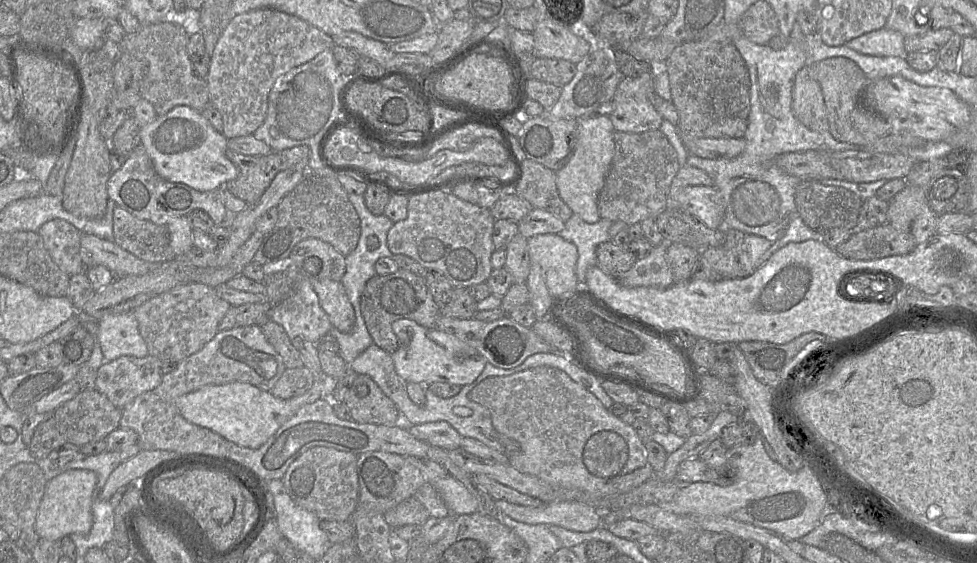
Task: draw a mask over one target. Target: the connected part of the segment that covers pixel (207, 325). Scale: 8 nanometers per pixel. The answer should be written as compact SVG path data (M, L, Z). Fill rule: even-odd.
M202 283L178 285L133 310L148 353L161 361L181 362L198 352L218 333L218 326L231 305L212 288Z

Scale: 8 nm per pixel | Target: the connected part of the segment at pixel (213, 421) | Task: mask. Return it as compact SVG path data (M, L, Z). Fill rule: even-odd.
M322 373L303 395L280 399L271 392L244 382L207 385L177 398L176 406L189 422L208 428L226 440L247 448L259 448L302 406L319 399L330 399L338 380Z

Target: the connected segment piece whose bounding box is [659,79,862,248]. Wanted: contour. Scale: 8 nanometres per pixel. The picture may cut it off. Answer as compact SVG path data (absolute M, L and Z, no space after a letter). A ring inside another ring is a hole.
M751 79L750 81L751 109L749 123L743 137L745 140L745 148L740 155L734 158L717 159L707 159L690 155L678 134L677 126L664 119L659 130L674 147L680 167L689 165L699 168L709 174L713 179L714 187L719 190L725 201L724 227L726 229L736 229L745 234L762 236L775 243L779 248L792 242L822 240L823 233L810 228L799 217L795 203L797 186L802 180L810 179L800 179L783 172L773 164L773 160L780 154L790 152L805 152L808 150L845 151L861 150L862 148L858 145L835 139L830 131L818 132L807 128L796 118L793 112L790 112L789 108L781 107L781 104L779 103L779 92L773 87L764 90L763 99L758 98L756 103L754 99L754 83Z

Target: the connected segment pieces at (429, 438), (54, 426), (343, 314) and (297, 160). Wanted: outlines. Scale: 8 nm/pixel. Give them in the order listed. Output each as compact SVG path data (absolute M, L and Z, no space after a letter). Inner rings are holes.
M445 421L406 426L411 435L432 446L449 450L460 449L462 436Z
M96 388L80 391L73 399L56 408L48 420L36 427L27 448L34 457L40 459L47 457L50 452L65 443L81 447L90 442L103 440L108 434L120 427L121 416L122 410Z
M311 281L320 306L328 315L333 327L341 332L350 332L355 325L355 313L341 281Z
M296 146L264 156L250 156L226 150L226 157L235 165L237 177L224 186L247 204L256 203L275 176L291 167L308 170L309 149Z

